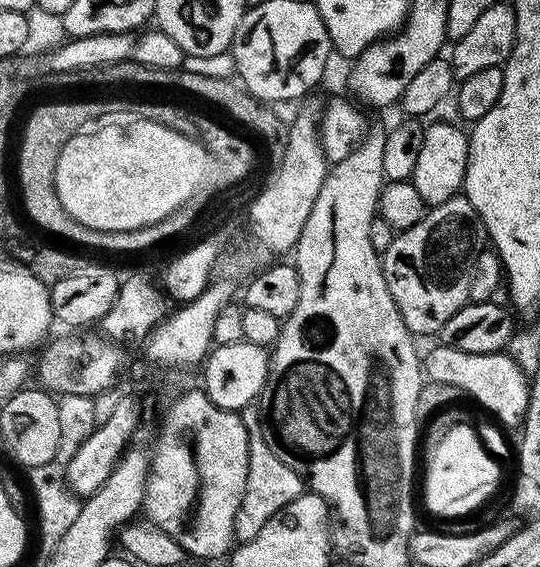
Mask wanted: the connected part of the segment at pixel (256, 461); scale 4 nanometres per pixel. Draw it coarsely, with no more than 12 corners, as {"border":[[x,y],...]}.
{"border":[[258,406],[240,410],[249,470],[233,535],[253,541],[307,485],[267,445]]}

